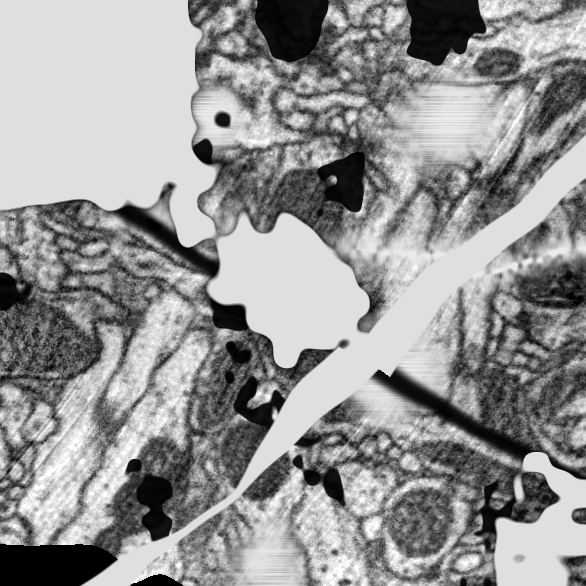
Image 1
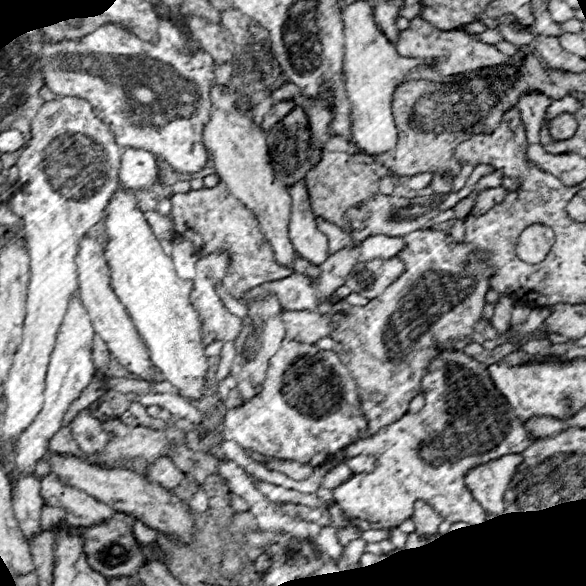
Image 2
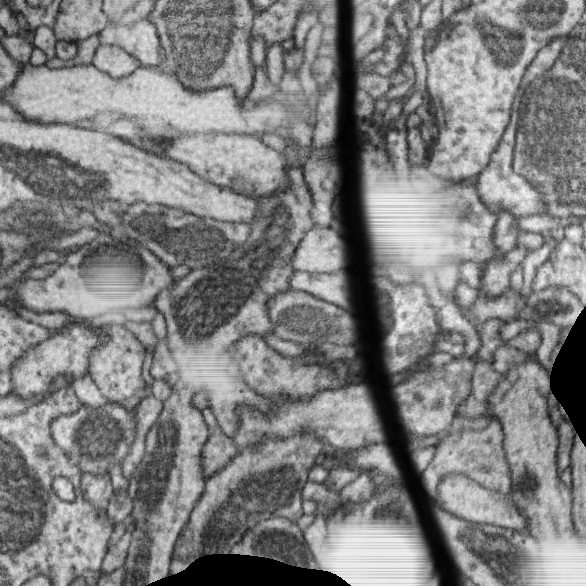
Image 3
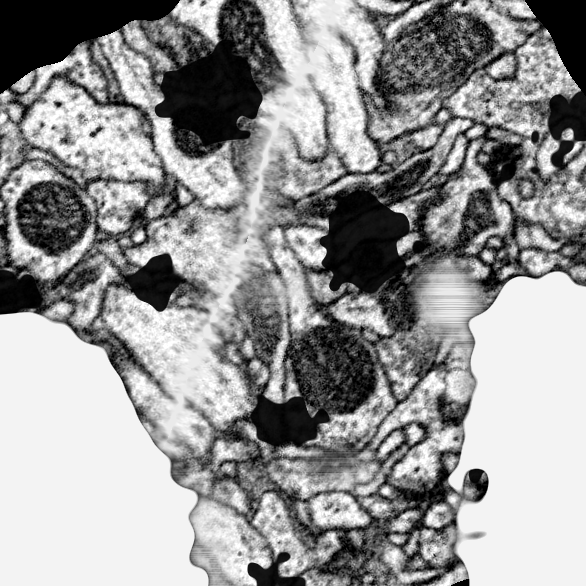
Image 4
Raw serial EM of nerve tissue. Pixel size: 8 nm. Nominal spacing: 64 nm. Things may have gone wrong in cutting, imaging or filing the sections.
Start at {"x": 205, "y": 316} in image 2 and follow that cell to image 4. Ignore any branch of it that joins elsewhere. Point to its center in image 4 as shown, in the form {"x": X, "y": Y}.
{"x": 231, "y": 329}

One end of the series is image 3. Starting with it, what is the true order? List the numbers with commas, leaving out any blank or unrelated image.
3, 1, 4, 2

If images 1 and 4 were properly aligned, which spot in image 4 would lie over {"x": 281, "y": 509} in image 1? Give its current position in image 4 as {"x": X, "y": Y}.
{"x": 150, "y": 121}

